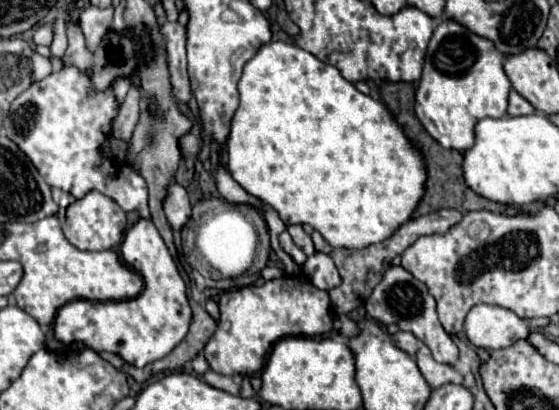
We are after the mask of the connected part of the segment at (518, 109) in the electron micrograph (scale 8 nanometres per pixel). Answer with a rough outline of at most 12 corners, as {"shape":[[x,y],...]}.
{"shape":[[516,90],[508,100],[510,116],[534,114],[536,108]]}

